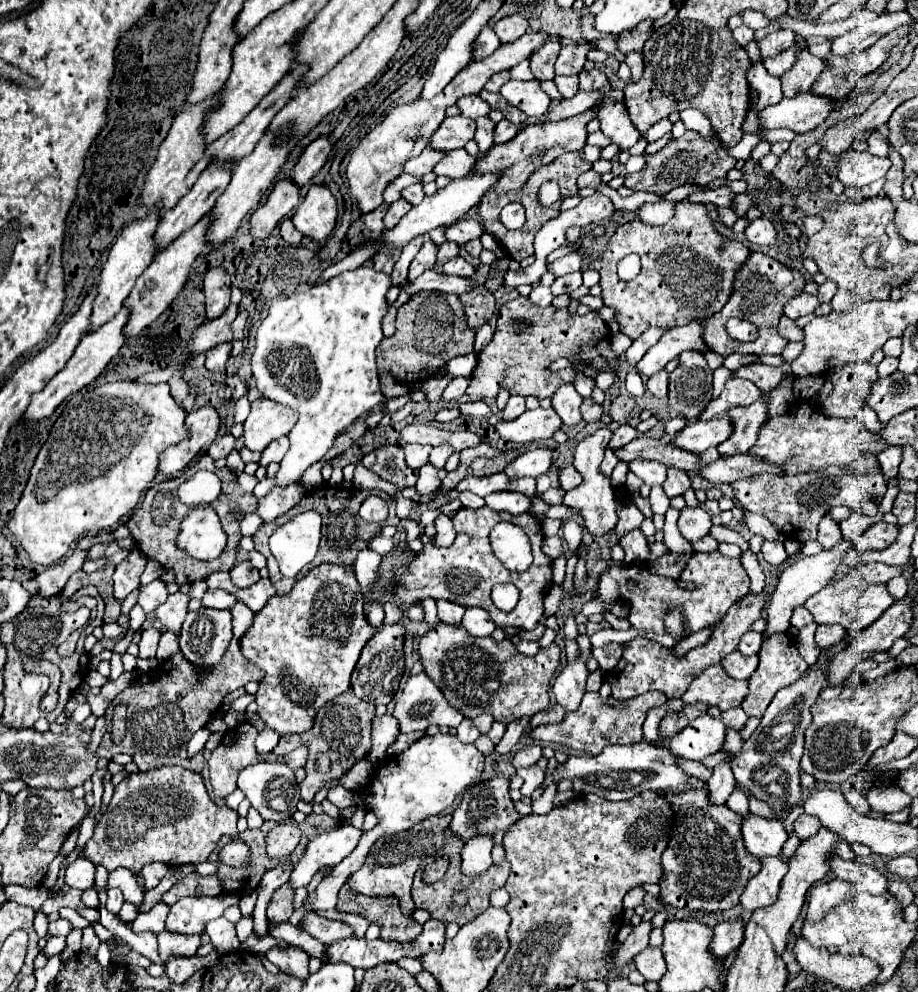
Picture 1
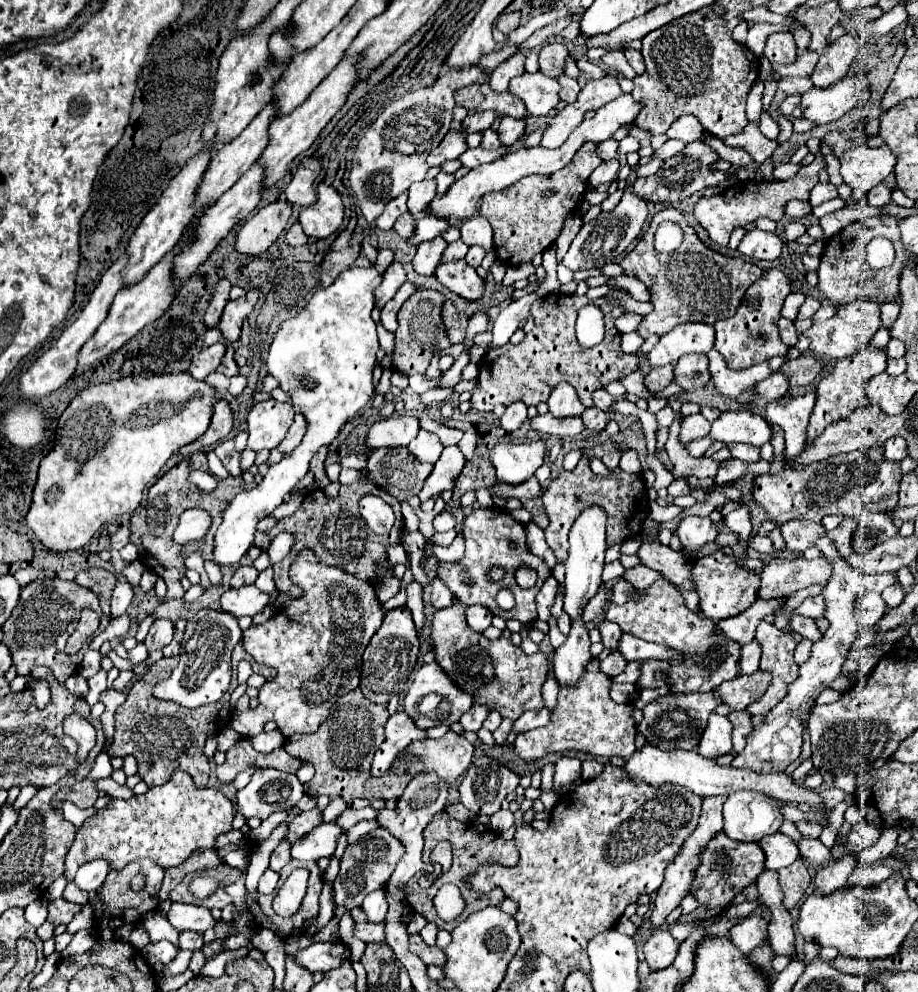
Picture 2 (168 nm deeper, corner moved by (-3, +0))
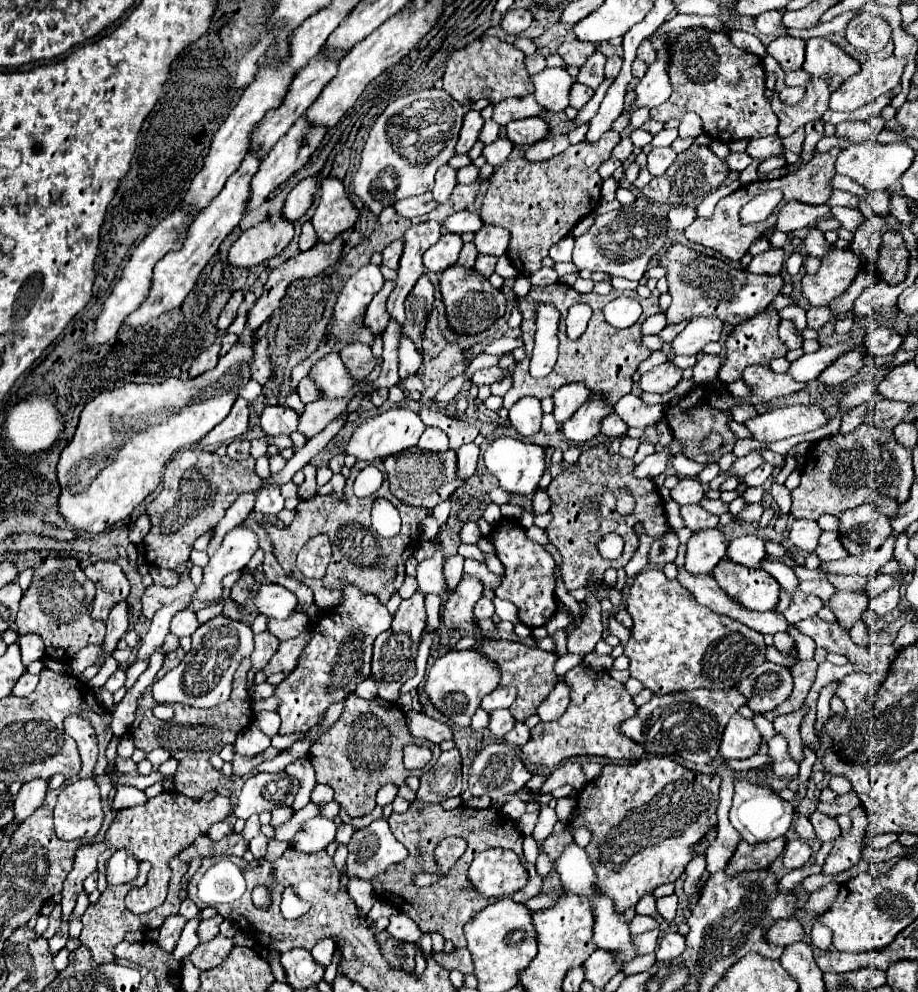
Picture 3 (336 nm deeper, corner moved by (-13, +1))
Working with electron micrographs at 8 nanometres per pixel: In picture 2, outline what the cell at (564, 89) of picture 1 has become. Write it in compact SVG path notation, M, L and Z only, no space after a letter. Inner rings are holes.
M559 76L557 78L559 80L559 84L561 84L561 92L559 92L559 96L561 96L561 100L565 100L567 104L569 102L575 102L577 100L577 94L579 94L579 84L577 84L577 80L575 78L569 78L569 76Z

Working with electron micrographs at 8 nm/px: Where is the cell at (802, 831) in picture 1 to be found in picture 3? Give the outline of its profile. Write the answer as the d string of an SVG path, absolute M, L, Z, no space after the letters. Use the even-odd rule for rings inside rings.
M815 811L811 817L811 823L815 827L815 835L819 841L833 841L839 837L841 829L839 829L839 823L835 821L835 817L829 817L829 815L823 815L819 811Z

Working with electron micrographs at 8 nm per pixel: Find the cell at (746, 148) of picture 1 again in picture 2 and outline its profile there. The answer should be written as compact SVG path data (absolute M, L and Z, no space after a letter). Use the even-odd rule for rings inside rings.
M705 136L705 142L723 158L723 160L729 160L733 166L749 166L753 162L753 156L743 150L743 148L729 148L729 146L723 146L723 142L715 136Z

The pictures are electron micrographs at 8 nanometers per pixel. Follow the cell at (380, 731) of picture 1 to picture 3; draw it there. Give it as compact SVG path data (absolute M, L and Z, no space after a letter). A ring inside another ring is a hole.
M409 711L407 713L407 723L409 723L411 735L415 739L425 739L429 743L441 743L441 741L453 739L453 729L447 723L435 721L435 719L427 717L425 713Z

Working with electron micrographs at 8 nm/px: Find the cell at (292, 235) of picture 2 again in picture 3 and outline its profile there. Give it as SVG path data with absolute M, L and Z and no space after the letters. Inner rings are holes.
M305 221L303 227L301 227L301 237L299 237L299 249L301 251L307 251L311 249L315 243L317 243L317 235L315 235L315 229L311 225L311 221Z

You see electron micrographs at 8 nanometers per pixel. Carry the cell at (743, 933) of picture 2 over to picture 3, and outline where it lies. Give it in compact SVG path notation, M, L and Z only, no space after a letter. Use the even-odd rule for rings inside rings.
M785 919L785 921L777 921L769 933L767 933L767 941L773 943L773 945L781 945L781 947L787 947L795 941L801 941L803 939L803 925L797 921L797 919Z

